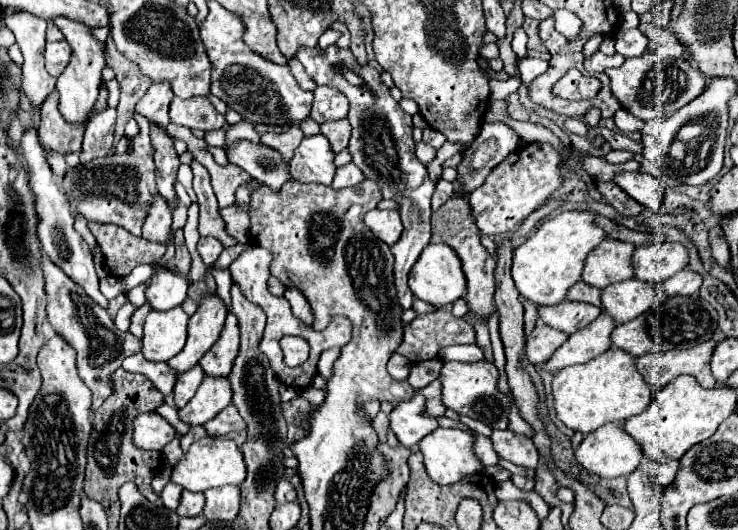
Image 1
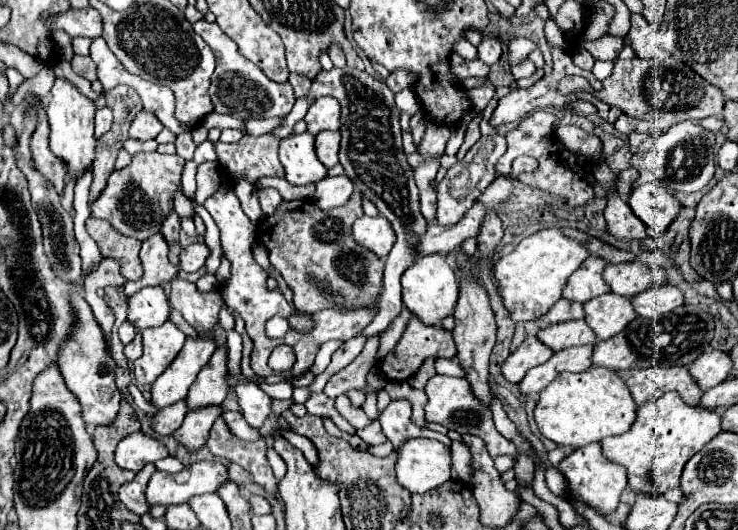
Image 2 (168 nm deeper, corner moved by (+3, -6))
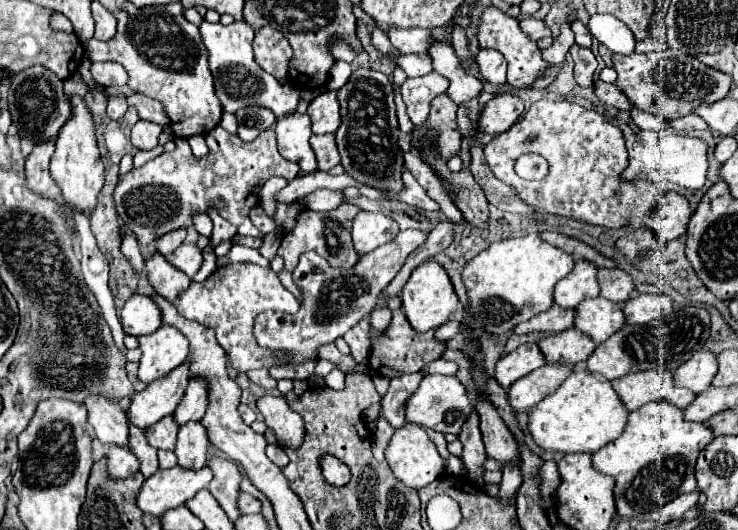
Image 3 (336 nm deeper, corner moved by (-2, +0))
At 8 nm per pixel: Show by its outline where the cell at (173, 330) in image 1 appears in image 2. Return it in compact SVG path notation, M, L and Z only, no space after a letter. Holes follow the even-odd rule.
M165 321L161 327L141 331L143 355L133 363L135 381L141 385L151 385L177 357L185 343L185 335L171 323Z

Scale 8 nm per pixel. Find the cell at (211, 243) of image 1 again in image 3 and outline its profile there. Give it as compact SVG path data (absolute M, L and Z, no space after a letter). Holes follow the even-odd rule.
M182 243L174 253L170 253L168 263L172 263L174 267L178 267L180 271L184 271L188 277L194 277L196 271L202 265L202 251L198 249L198 245L188 245Z

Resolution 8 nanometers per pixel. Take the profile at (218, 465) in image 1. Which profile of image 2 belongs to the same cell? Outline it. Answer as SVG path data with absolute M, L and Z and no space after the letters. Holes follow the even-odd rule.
M195 461L175 475L155 471L149 479L145 499L149 507L181 505L195 495L217 491L217 485L225 483L227 479L227 469L221 463Z

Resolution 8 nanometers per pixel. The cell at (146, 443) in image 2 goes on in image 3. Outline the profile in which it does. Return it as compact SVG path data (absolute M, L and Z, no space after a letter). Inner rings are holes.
M110 445L108 447L108 471L116 479L128 477L128 475L140 471L140 459L128 447Z

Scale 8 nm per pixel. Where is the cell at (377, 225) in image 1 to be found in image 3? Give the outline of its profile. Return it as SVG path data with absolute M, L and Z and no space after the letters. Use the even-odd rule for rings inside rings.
M360 211L360 215L354 217L352 243L358 253L370 253L376 247L396 239L398 233L400 233L400 227L394 219L382 213Z

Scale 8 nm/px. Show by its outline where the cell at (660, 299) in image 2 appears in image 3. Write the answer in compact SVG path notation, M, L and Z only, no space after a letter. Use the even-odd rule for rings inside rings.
M638 293L630 297L624 305L626 323L648 323L652 319L660 319L672 311L672 299L664 293Z

